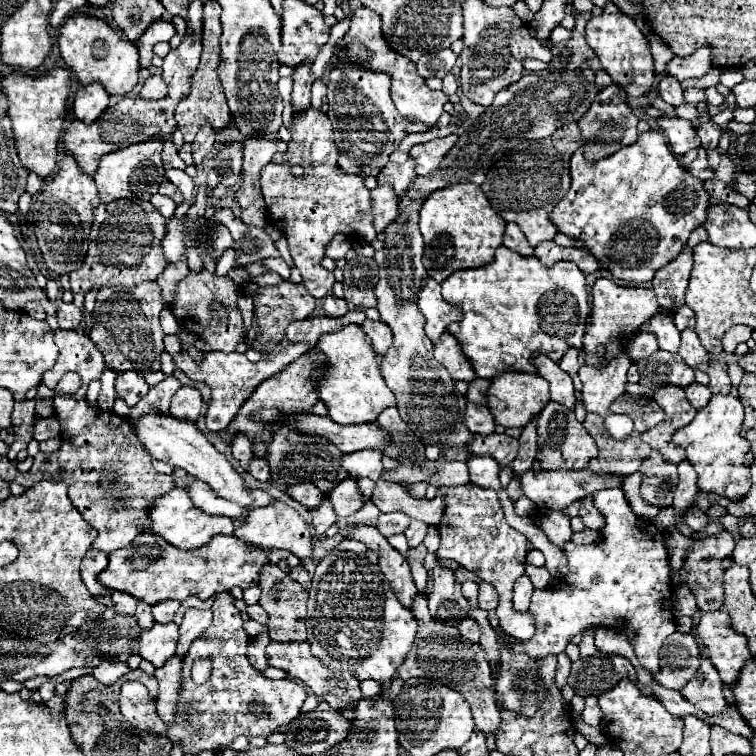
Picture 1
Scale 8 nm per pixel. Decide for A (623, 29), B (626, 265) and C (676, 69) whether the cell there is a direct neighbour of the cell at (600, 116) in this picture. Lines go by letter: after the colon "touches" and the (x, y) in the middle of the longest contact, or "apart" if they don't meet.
A: touches (622, 90)
B: touches (610, 155)
C: apart

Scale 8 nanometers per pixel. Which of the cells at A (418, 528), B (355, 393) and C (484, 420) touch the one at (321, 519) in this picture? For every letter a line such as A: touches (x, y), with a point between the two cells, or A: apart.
A: apart
B: apart
C: apart

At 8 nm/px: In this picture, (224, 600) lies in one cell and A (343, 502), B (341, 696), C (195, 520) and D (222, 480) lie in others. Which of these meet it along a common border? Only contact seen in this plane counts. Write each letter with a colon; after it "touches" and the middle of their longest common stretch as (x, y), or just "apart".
A: apart
B: touches (305, 686)
C: apart
D: apart

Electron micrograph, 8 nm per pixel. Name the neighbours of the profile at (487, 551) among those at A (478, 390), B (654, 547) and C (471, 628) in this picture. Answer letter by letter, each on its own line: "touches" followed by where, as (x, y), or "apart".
A: apart
B: touches (535, 627)
C: apart

